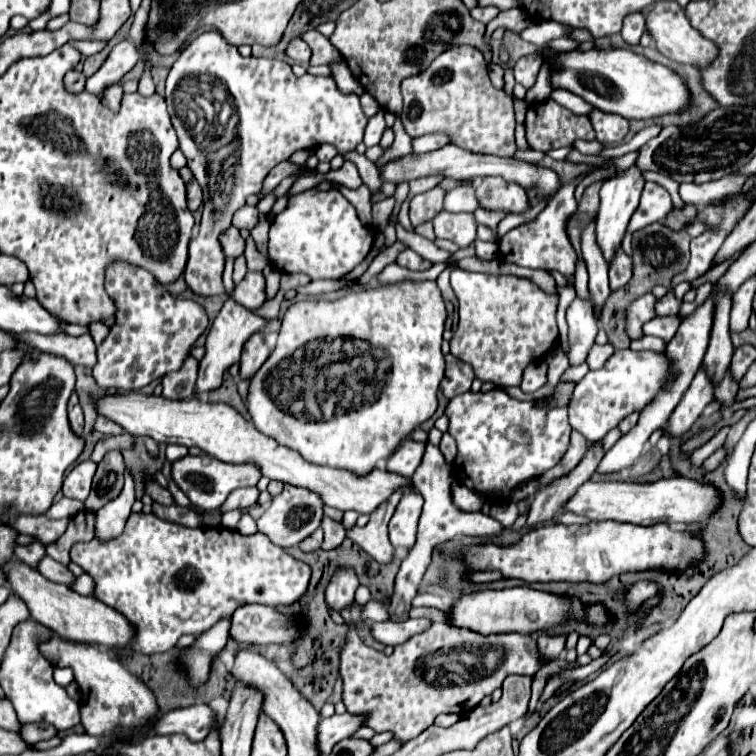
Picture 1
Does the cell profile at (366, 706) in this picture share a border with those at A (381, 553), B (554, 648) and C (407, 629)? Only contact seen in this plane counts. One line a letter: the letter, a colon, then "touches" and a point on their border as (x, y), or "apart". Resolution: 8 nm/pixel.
A: apart
B: touches (538, 649)
C: touches (411, 637)

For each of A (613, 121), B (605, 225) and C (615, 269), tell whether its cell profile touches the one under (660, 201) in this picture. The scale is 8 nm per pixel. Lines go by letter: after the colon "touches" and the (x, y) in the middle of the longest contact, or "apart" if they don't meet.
A: apart
B: touches (632, 215)
C: touches (625, 252)

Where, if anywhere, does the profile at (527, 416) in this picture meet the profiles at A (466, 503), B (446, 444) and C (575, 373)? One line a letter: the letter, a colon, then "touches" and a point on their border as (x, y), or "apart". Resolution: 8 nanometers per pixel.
A: touches (470, 488)
B: touches (456, 447)
C: touches (568, 382)

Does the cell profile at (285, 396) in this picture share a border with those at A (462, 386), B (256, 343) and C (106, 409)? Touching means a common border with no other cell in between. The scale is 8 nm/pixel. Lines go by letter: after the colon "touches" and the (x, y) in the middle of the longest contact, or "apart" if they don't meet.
A: touches (444, 371)
B: touches (260, 366)
C: touches (303, 457)

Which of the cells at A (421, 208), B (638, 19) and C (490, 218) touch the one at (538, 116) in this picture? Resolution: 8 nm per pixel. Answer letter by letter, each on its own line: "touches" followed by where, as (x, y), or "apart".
A: apart
B: apart
C: apart

